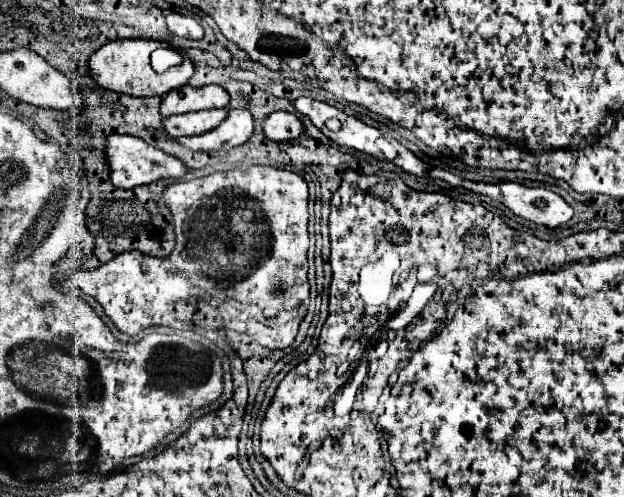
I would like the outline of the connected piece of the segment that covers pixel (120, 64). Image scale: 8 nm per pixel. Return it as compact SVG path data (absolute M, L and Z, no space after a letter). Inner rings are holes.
M116 39L108 41L100 49L92 51L88 59L88 73L90 77L102 87L116 93L132 95L132 97L152 97L152 95L166 95L168 91L180 87L182 79L166 77L164 73L156 73L150 67L150 53L158 47L168 47L166 43L152 41L152 39Z

